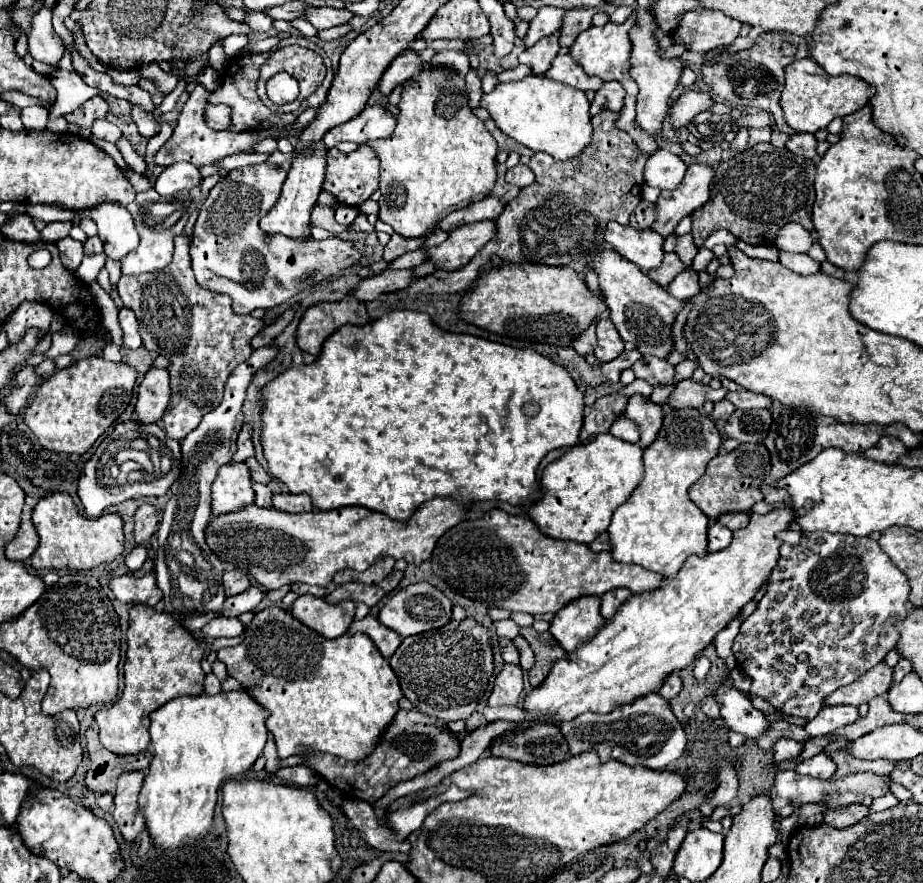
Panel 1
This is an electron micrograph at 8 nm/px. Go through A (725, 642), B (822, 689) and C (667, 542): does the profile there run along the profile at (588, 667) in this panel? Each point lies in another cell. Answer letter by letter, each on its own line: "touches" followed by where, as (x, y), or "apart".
A: touches (722, 628)
B: touches (778, 550)
C: touches (684, 562)

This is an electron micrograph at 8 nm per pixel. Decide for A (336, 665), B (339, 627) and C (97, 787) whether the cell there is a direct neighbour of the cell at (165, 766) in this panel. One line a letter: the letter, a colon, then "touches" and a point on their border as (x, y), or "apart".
A: touches (260, 706)
B: apart
C: touches (150, 760)

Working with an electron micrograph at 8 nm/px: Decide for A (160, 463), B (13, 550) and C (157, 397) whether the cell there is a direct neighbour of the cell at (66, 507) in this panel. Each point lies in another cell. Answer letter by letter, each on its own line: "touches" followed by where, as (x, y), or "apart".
A: touches (93, 518)
B: touches (38, 536)
C: apart

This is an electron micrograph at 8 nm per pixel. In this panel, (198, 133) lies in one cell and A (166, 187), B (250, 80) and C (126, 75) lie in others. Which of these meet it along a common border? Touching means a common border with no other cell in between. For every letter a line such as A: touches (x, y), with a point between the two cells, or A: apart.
A: touches (184, 161)
B: touches (256, 130)
C: apart

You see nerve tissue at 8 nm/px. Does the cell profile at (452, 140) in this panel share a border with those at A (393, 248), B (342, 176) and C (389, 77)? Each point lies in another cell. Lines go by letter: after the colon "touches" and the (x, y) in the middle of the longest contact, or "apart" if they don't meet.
A: touches (408, 237)
B: touches (379, 163)
C: touches (415, 76)

